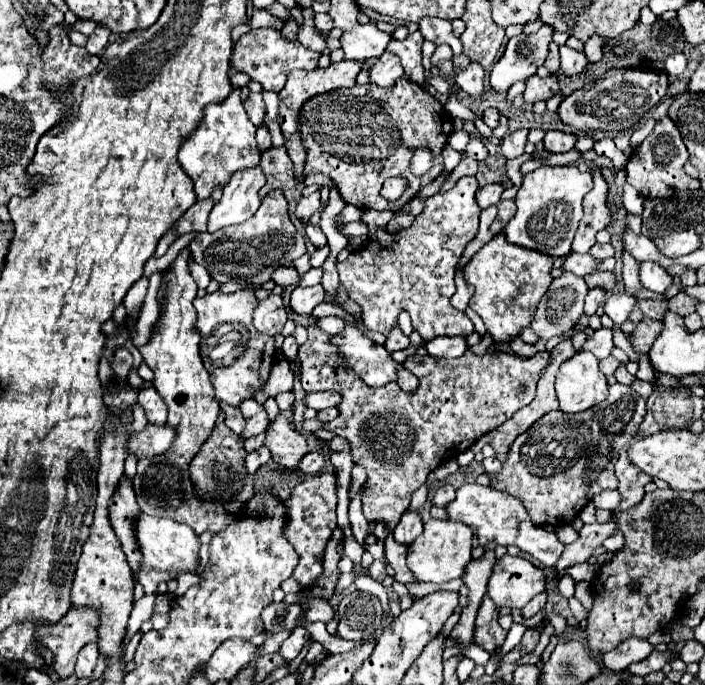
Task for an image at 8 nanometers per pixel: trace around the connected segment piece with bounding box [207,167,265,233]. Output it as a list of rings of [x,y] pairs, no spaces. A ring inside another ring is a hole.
[[[261,167],[245,173],[233,173],[229,185],[223,189],[221,201],[215,203],[213,211],[209,213],[207,231],[215,233],[223,227],[247,221],[259,209],[261,199],[257,193],[263,185],[265,177]]]

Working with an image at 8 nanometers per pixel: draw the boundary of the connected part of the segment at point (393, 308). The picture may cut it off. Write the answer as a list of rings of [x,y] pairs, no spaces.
[[[461,177],[449,191],[429,197],[423,213],[415,217],[415,223],[397,233],[381,229],[393,217],[392,211],[363,211],[359,221],[369,227],[369,243],[363,249],[353,251],[347,261],[337,263],[337,271],[349,297],[361,305],[367,329],[387,335],[397,325],[399,313],[407,311],[413,329],[423,341],[431,341],[439,335],[467,337],[475,331],[469,317],[453,309],[449,299],[455,293],[453,277],[457,261],[479,229],[481,207],[475,201],[477,189],[479,183],[475,177]]]

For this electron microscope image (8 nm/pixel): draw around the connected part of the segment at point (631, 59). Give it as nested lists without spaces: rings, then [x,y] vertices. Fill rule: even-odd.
[[[657,19],[653,25],[637,23],[635,27],[627,29],[621,35],[617,35],[615,39],[609,39],[603,45],[603,57],[597,63],[589,63],[583,73],[573,75],[573,77],[561,77],[563,95],[573,93],[575,89],[585,87],[591,81],[597,81],[603,73],[607,73],[613,67],[621,67],[621,69],[653,69],[653,71],[657,69],[657,71],[663,71],[663,61],[669,55],[673,55],[673,53],[681,53],[683,47],[685,47],[685,37],[681,33],[681,25],[679,25],[677,19],[669,19],[669,21]]]

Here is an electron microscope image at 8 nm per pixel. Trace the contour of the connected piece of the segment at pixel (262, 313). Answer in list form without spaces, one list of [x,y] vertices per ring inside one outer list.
[[[271,295],[263,301],[257,303],[255,311],[253,311],[253,325],[259,333],[265,333],[265,335],[279,335],[283,325],[287,321],[287,313],[283,309],[283,301],[281,297],[277,295]]]

